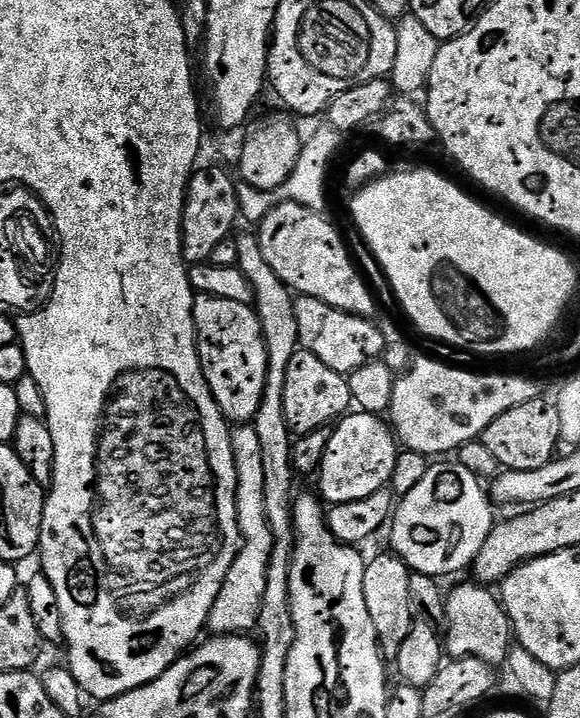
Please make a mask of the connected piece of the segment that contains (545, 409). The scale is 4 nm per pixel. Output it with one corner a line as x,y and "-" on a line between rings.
544,398
534,401
524,402
520,406
506,410
504,414
499,414
498,418
494,418
488,426
486,426
482,435
482,442
486,446
486,450
490,450
490,454
494,454
494,458
499,462
501,469
510,472
525,472
526,470
538,470
542,466
546,466
557,455
556,447
561,447
562,441
560,431
562,430
562,422
558,418
558,410
555,403
548,404

